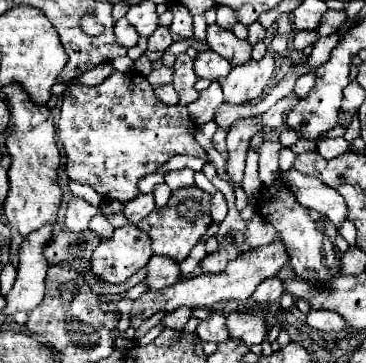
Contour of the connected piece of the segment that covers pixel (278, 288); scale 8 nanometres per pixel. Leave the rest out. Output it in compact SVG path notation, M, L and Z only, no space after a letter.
M269 277L269 279L265 279L257 289L255 289L255 293L251 295L251 299L253 301L257 301L257 303L275 303L275 301L279 301L279 297L283 295L283 283L281 283L281 279L279 277Z

